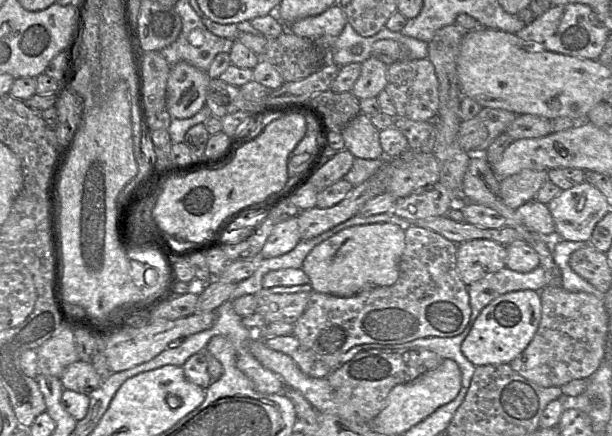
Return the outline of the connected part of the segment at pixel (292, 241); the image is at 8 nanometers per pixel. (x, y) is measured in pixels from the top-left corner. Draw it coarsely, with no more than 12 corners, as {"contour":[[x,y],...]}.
{"contour":[[297,217],[274,224],[263,258],[291,251],[299,241]]}

